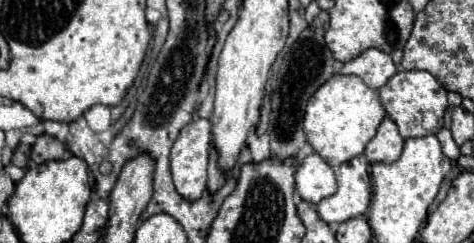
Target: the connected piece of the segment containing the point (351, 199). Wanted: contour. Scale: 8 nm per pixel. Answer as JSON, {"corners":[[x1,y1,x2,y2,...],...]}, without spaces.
{"corners":[[353,158,335,170,339,190,317,204,319,216,327,224,339,224,367,212,371,202,371,178,367,164]]}

